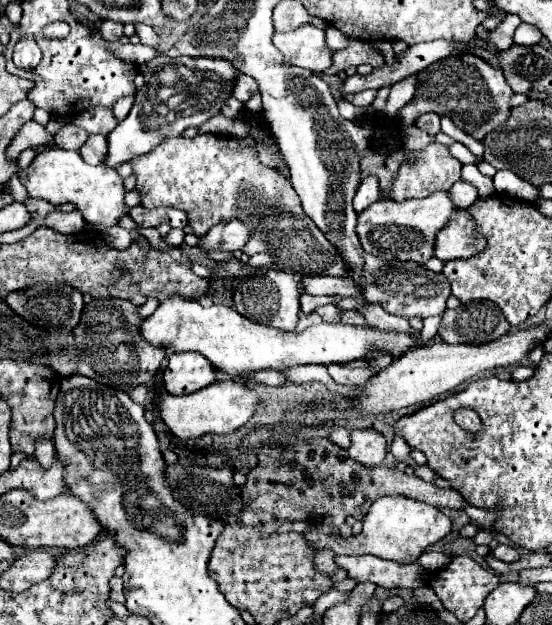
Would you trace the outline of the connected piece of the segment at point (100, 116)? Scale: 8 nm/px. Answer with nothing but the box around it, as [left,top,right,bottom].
[70,108,118,134]

